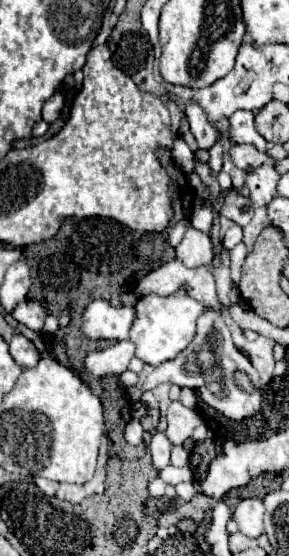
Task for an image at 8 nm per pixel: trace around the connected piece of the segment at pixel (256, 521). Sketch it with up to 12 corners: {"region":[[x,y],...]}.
{"region":[[262,499],[240,501],[232,519],[248,537],[264,533]]}

